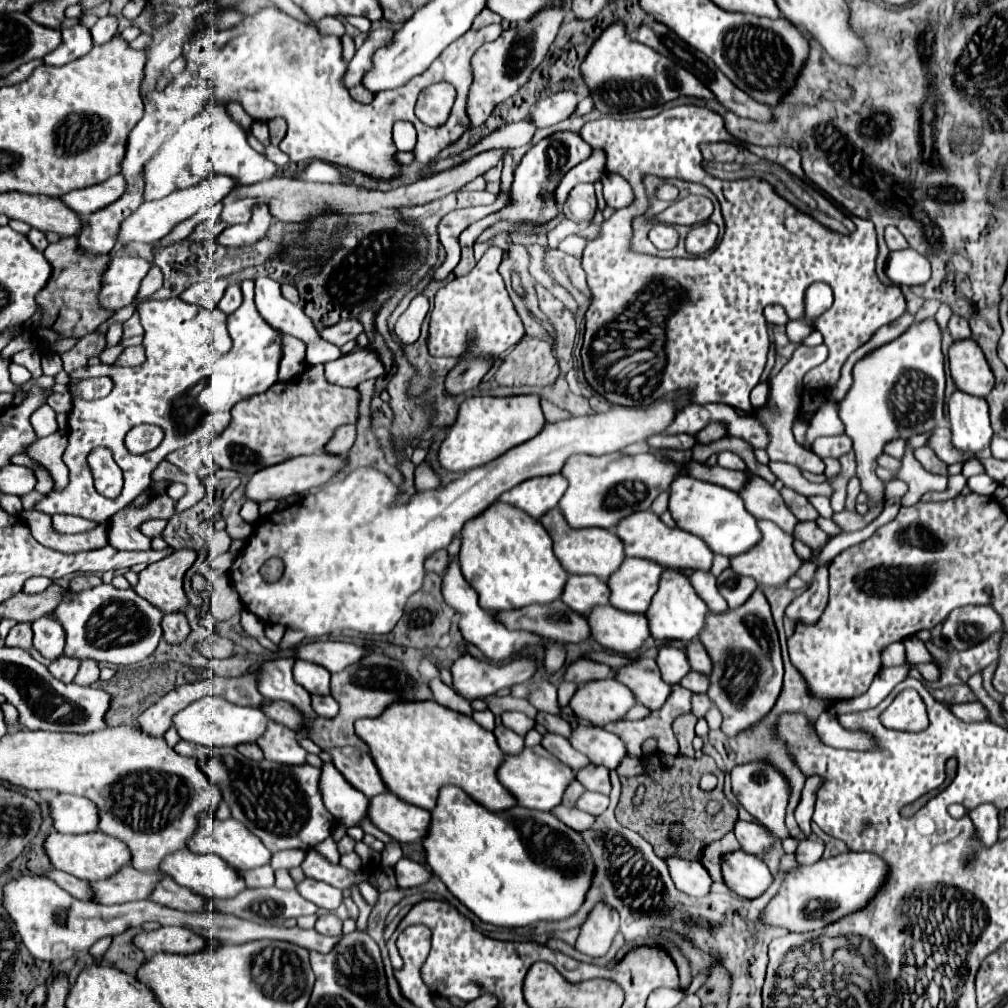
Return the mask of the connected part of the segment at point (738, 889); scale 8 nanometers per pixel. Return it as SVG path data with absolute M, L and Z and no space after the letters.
M743 850L725 854L721 858L721 870L725 886L743 898L759 898L773 882L765 862Z

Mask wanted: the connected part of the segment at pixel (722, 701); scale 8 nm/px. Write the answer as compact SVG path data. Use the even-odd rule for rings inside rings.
M757 588L751 598L735 610L725 610L723 614L707 612L707 626L703 628L703 634L699 634L699 640L713 664L707 696L723 716L721 730L727 736L735 736L773 708L783 682L779 638L763 592Z

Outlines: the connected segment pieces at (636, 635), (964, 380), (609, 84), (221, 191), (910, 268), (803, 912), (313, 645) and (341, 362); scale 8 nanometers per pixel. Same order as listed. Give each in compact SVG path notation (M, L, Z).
M599 606L595 614L587 614L591 626L591 638L603 648L619 654L631 654L639 650L649 636L649 624L643 614L629 614L613 606Z
M971 338L957 340L949 348L949 370L955 386L961 392L973 396L987 396L993 388L993 372L979 350L977 342Z
M623 20L609 24L601 36L593 42L587 52L581 68L581 78L589 88L589 96L593 98L593 106L601 114L633 114L643 108L663 106L679 96L695 96L695 98L713 98L713 94L687 70L679 64L663 58L659 52L651 50L637 40L631 40L625 34Z
M211 174L211 178L207 178L207 182L199 182L199 186L191 186L191 190L175 190L175 194L169 194L163 200L155 200L155 202L145 202L137 212L133 212L119 230L119 238L117 244L119 246L127 246L131 240L137 242L147 242L147 244L155 244L159 242L163 236L167 236L179 222L191 218L193 214L197 214L201 208L211 206L221 202L233 188L237 186L235 178L227 178L227 174Z
M907 248L907 250L891 252L887 256L885 274L897 286L925 284L931 276L931 266L923 254L917 254L917 250Z
M843 852L811 866L795 866L783 876L781 890L761 912L761 924L789 932L813 932L863 908L887 876L887 864L871 852Z
M317 640L295 648L295 658L325 666L329 672L341 672L363 656L365 650L361 646L349 642L333 642L333 640L325 640L325 642Z
M357 348L351 354L341 356L335 362L325 364L325 376L331 384L337 386L349 386L355 388L359 386L359 382L369 380L369 378L377 378L385 372L383 362L379 360L379 354L373 348Z

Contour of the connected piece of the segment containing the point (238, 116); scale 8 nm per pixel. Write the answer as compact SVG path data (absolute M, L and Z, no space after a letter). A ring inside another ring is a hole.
M231 102L229 106L227 106L227 110L229 110L229 114L233 116L233 120L237 120L245 130L251 130L251 124L253 124L253 118L243 110L243 106L239 106L239 104L235 104L235 102Z

